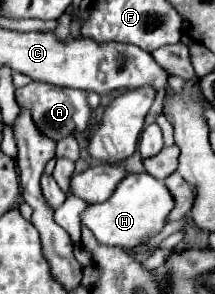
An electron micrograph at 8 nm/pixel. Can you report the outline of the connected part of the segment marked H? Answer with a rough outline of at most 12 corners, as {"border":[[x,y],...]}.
{"border":[[128,174],[82,214],[102,244],[136,248],[162,232],[174,196]]}

